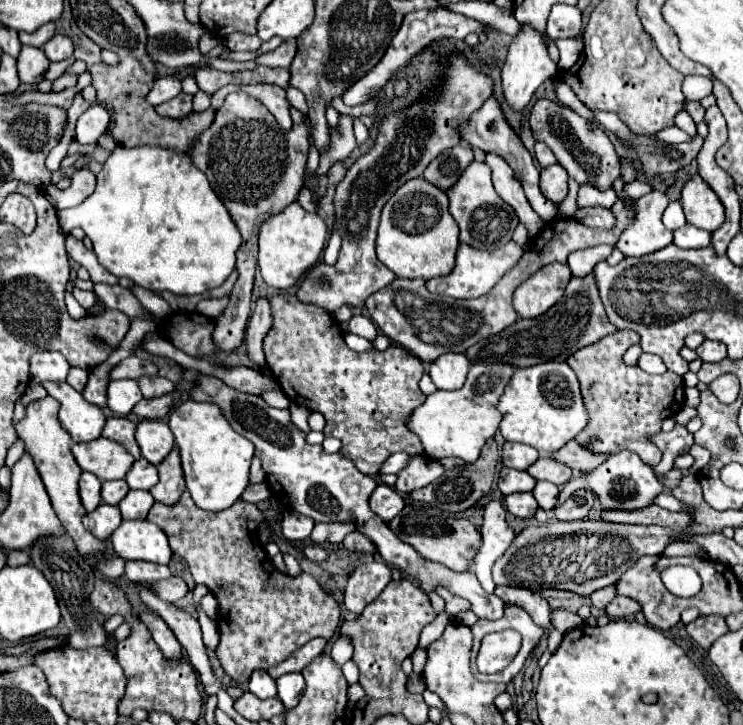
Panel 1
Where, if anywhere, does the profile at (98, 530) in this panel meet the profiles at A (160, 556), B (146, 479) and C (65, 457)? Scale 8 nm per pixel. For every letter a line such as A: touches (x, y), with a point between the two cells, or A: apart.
A: touches (114, 530)
B: apart
C: touches (90, 531)

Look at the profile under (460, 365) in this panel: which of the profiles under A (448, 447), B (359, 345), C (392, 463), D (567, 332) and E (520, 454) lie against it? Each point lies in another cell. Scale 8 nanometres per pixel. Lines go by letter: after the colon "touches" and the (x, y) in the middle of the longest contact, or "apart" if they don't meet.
A: touches (459, 387)
B: apart
C: apart
D: touches (467, 358)
E: apart

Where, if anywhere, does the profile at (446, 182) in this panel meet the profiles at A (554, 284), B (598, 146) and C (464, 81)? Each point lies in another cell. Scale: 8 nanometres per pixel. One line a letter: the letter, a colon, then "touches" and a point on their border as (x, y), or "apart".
A: apart
B: apart
C: touches (438, 155)

